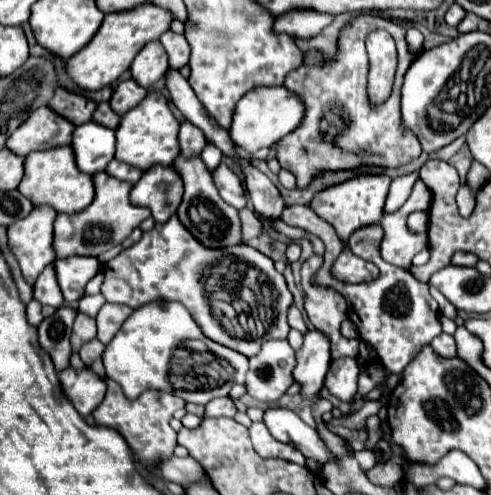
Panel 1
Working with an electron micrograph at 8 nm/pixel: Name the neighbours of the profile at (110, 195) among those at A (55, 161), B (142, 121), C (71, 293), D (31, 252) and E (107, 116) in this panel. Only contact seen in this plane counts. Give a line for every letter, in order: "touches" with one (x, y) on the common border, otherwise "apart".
A: touches (88, 206)
B: apart
C: touches (78, 255)
D: touches (53, 236)
E: apart

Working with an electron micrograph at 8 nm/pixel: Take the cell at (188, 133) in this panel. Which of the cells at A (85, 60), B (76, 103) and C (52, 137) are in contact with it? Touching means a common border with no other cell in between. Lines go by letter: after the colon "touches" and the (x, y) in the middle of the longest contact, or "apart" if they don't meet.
A: apart
B: apart
C: apart

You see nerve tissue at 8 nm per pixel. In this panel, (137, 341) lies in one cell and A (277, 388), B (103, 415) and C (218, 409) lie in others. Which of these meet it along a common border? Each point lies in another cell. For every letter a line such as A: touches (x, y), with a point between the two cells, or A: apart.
A: touches (247, 371)
B: touches (144, 390)
C: touches (216, 398)

